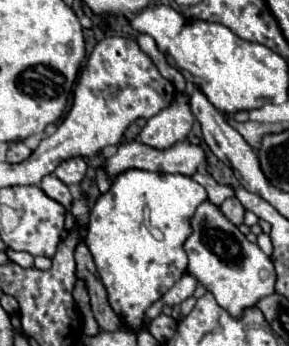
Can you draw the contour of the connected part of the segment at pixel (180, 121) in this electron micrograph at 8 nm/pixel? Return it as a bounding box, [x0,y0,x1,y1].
[138,95,194,149]

